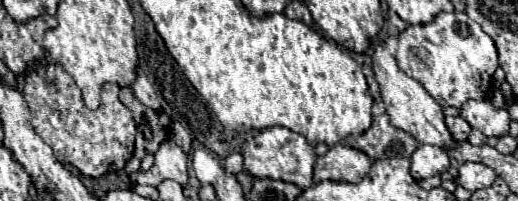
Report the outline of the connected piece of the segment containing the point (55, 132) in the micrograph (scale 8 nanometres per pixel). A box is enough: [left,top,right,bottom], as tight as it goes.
[24,65,136,177]

